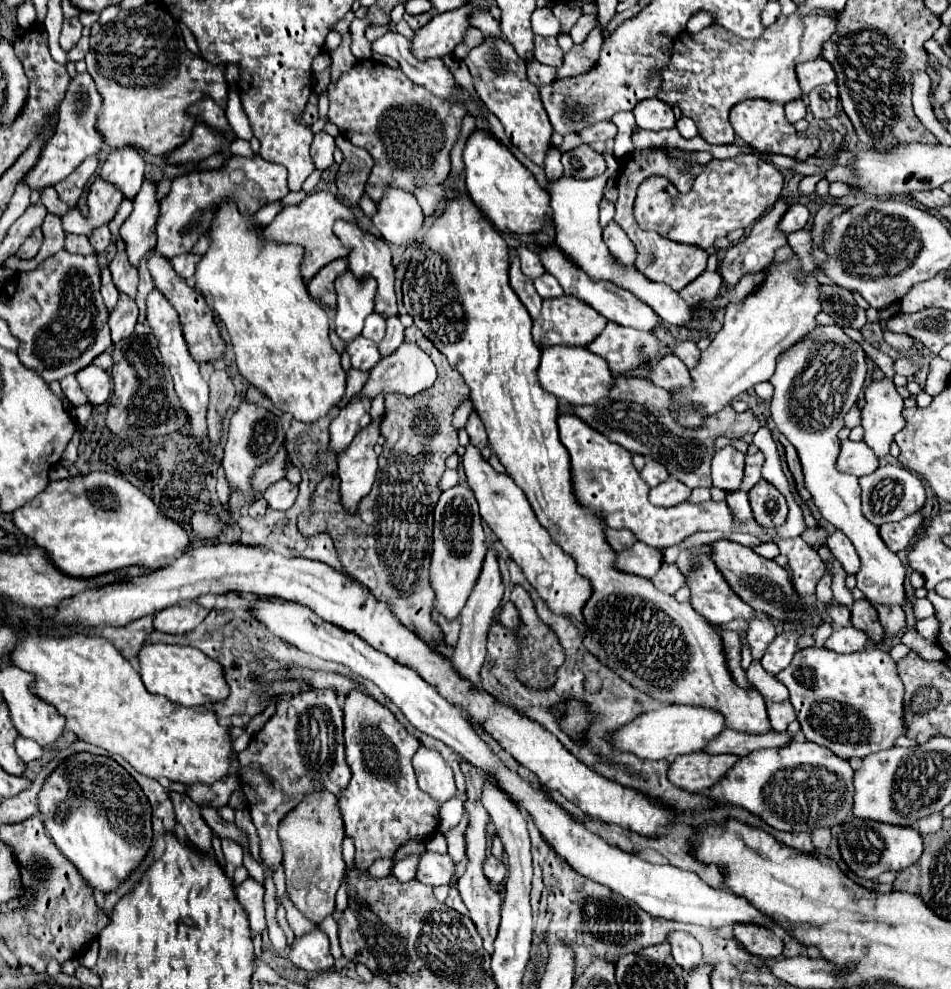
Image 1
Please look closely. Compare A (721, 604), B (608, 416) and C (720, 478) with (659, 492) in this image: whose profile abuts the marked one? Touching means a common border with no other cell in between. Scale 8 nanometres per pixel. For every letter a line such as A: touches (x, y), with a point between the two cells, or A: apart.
A: apart
B: touches (681, 482)
C: apart

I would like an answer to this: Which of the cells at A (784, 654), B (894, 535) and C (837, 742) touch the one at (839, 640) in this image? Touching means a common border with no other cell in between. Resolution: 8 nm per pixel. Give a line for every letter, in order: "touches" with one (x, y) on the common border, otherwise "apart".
A: apart
B: apart
C: touches (844, 653)

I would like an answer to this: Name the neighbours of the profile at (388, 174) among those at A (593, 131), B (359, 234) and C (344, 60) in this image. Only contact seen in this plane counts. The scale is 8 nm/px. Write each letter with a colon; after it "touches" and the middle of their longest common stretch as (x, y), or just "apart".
A: apart
B: apart
C: touches (346, 70)

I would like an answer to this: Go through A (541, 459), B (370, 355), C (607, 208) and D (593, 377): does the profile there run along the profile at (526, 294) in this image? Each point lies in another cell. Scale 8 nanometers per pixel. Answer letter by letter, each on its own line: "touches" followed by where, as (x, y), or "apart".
A: touches (513, 288)
B: apart
C: apart
D: apart

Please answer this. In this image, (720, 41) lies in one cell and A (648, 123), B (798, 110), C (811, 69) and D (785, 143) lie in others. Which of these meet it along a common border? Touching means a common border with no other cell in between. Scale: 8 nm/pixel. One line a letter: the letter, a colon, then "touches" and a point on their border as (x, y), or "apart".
A: touches (663, 102)
B: touches (792, 100)
C: touches (797, 77)
D: touches (745, 101)

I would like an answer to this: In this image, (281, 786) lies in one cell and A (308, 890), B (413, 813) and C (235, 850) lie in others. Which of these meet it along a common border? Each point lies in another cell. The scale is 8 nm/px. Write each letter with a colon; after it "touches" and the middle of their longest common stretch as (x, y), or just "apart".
A: touches (291, 810)
B: touches (344, 754)
C: apart

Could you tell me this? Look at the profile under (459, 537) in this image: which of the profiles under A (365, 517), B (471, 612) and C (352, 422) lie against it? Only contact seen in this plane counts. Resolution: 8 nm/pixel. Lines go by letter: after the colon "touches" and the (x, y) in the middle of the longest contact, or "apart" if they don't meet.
A: touches (430, 554)
B: touches (476, 583)
C: apart

